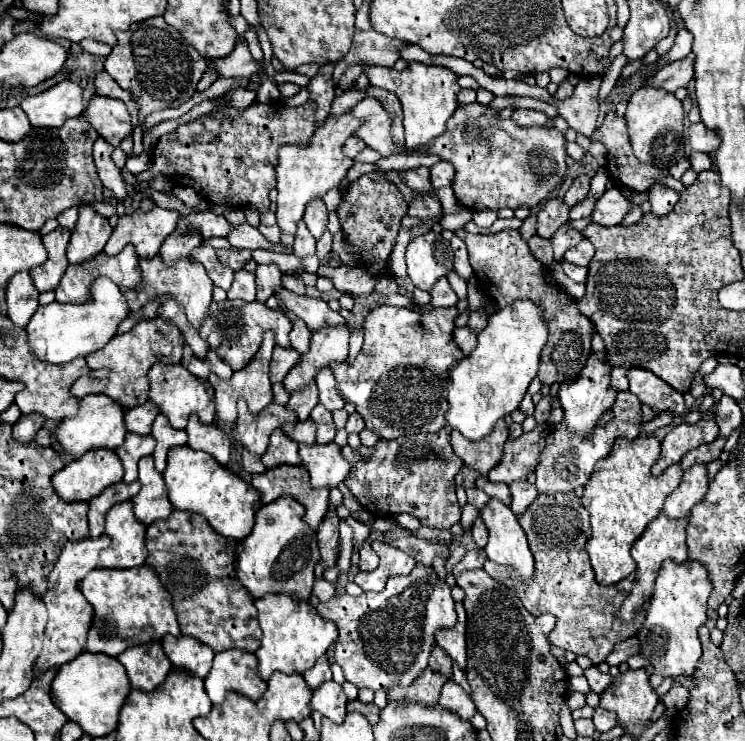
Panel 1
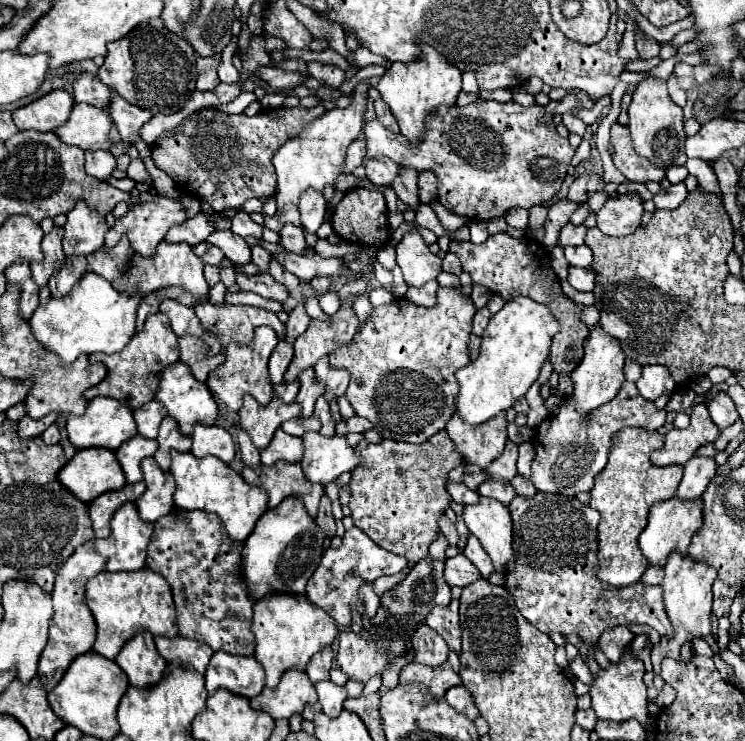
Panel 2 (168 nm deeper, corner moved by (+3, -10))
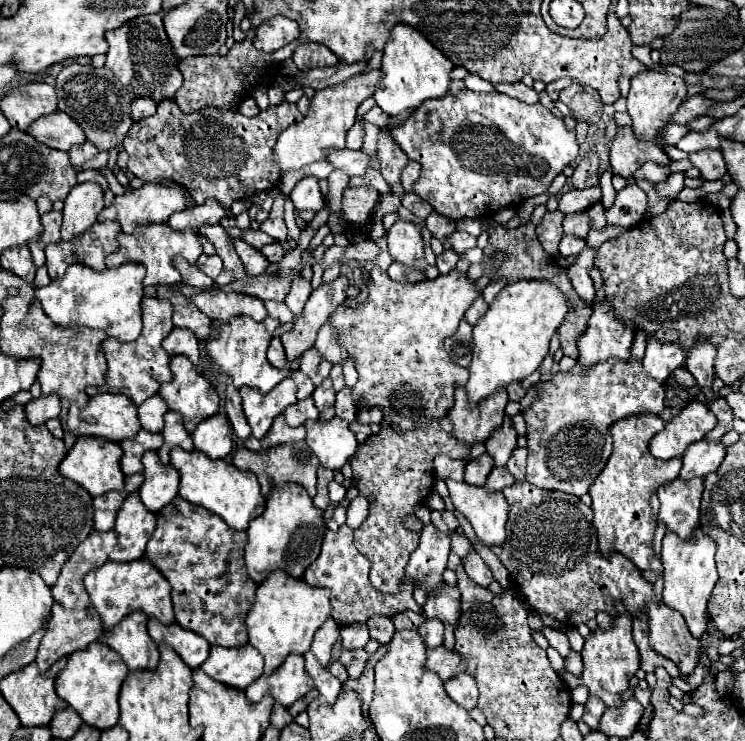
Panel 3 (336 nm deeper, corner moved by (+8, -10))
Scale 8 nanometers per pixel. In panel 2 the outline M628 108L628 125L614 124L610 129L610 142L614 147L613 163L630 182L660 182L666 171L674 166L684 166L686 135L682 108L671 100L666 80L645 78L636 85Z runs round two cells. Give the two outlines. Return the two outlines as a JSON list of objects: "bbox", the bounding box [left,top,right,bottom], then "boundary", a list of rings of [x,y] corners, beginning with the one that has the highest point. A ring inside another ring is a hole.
[{"bbox":[628,77,687,171],"boundary":[[[656,77],[645,78],[636,86],[628,108],[628,128],[635,152],[649,159],[663,171],[674,166],[684,166],[687,155],[685,155],[683,110],[671,100],[666,80]]]},{"bbox":[610,124,666,182],"boundary":[[[614,124],[610,129],[610,142],[614,147],[613,163],[630,182],[660,182],[666,177],[666,171],[655,166],[649,159],[634,150],[628,125]]]}]

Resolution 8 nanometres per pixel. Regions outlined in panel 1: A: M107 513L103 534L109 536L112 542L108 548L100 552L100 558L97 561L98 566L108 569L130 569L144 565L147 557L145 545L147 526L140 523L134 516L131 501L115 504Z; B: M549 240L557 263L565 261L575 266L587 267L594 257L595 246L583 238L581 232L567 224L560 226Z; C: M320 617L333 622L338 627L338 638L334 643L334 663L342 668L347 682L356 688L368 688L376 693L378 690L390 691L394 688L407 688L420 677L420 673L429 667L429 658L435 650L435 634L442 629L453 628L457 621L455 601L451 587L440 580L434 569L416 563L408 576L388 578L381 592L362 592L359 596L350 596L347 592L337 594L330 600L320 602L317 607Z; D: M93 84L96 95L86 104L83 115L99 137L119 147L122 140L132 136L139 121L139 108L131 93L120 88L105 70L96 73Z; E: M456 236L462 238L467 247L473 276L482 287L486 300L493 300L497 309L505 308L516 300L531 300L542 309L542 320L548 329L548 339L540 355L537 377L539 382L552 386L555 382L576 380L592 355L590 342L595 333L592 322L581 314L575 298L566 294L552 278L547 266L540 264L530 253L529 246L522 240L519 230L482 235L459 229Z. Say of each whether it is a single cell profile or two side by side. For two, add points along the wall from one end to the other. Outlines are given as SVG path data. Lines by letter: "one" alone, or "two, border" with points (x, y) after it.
A: one
B: two, border (583, 238), (563, 255), (564, 260)
C: one
D: two, border (96, 95), (119, 98), (127, 107), (133, 126)
E: one

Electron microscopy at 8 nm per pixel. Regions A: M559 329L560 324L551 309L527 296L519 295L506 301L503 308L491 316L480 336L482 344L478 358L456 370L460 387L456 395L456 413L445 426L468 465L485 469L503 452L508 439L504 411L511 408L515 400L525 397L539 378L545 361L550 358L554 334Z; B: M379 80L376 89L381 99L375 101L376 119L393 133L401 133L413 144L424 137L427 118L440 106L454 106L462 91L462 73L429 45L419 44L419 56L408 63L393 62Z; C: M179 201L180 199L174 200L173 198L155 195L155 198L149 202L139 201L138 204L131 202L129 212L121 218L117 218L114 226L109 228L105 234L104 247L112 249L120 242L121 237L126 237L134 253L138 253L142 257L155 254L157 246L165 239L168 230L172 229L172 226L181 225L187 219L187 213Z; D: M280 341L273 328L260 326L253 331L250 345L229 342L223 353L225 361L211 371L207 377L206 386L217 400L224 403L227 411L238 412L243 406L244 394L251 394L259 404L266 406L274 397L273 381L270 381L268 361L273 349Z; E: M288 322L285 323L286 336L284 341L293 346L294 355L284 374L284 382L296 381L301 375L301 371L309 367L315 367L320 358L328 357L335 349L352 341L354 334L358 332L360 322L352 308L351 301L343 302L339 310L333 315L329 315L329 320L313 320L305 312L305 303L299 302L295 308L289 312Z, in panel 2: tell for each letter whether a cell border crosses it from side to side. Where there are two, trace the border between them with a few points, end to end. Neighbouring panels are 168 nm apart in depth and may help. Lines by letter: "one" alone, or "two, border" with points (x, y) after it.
A: two, border (504, 412), (500, 412), (479, 424), (470, 424), (455, 413)
B: two, border (381, 98), (392, 113), (400, 132)
C: one
D: one
E: two, border (311, 319), (304, 332), (292, 345)

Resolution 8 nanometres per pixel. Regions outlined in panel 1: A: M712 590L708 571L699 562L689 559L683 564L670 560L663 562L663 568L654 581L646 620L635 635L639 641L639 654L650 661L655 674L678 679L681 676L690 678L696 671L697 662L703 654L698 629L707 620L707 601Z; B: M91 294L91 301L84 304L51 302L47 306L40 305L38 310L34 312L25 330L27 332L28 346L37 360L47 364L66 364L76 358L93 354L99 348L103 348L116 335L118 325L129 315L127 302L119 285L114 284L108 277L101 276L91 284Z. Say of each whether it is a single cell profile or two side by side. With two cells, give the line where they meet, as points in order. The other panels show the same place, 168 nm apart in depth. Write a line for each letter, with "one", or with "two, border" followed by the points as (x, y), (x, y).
A: one
B: one

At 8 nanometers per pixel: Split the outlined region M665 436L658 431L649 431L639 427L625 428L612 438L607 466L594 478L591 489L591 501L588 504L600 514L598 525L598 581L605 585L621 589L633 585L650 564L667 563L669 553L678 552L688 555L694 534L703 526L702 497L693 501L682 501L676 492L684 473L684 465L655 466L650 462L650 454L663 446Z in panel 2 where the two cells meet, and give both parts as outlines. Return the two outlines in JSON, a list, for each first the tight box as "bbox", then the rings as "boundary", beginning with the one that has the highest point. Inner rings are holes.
[{"bbox":[588,427,684,589],"boundary":[[[639,427],[625,428],[612,438],[607,466],[594,478],[594,486],[591,489],[591,501],[588,504],[600,514],[598,525],[598,581],[605,585],[621,589],[633,585],[649,567],[638,544],[639,536],[647,526],[648,515],[651,506],[656,502],[676,497],[676,492],[684,473],[684,465],[655,466],[650,462],[650,454],[663,446],[665,436],[658,431],[649,431]]]},{"bbox":[638,497,703,567],"boundary":[[[673,497],[651,506],[647,526],[638,539],[640,550],[646,561],[649,561],[649,565],[657,564],[664,567],[669,553],[688,555],[694,534],[703,526],[703,507],[702,497],[694,498],[693,501],[682,501],[682,498]]]}]

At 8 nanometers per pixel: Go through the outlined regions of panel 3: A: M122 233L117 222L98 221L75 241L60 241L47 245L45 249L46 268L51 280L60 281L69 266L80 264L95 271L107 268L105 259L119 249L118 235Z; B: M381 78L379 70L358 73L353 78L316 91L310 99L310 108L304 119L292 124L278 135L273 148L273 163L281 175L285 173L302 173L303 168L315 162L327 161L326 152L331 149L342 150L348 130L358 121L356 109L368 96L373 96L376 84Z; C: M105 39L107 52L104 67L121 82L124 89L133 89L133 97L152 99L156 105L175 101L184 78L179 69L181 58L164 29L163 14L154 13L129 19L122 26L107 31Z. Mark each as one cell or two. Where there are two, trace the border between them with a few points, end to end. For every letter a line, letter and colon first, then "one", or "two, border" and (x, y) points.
A: one
B: one
C: one

